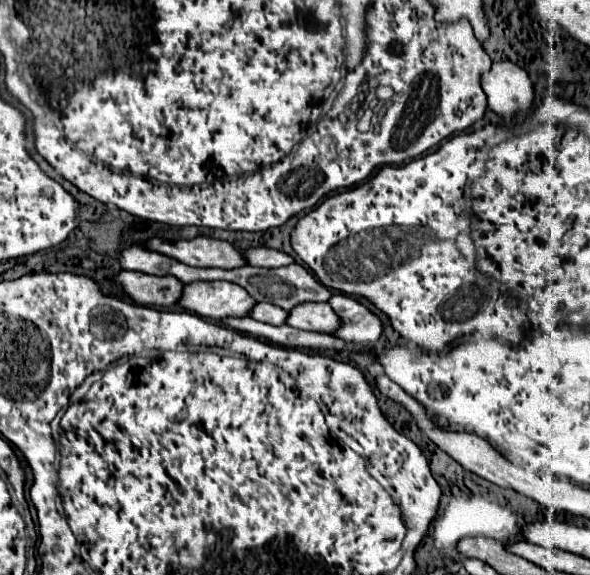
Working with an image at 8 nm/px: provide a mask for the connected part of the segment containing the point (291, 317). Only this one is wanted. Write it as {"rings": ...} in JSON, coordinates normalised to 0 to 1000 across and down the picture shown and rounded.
{"rings":[[[510,527],[507,534],[493,537],[483,562],[500,572],[537,579],[564,579],[578,569],[578,555],[554,527]]]}

